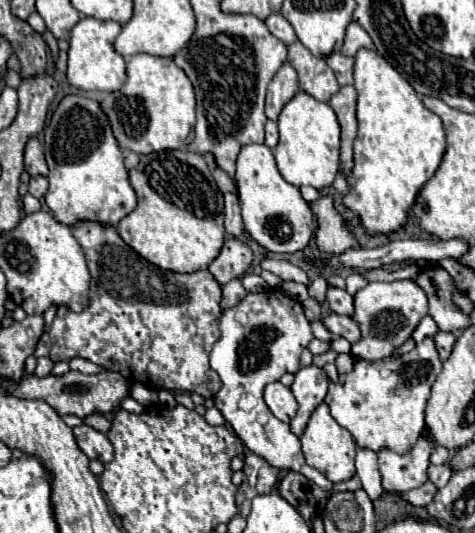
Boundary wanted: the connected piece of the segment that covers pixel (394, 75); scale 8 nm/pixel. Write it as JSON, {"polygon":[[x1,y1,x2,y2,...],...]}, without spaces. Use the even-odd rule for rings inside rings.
{"polygon":[[365,50,363,52,357,52,355,54,355,90,359,94,357,98,357,120,359,120,359,130,357,130,357,138,355,138,355,144,353,144,353,168,351,172,347,174,347,184,349,184,349,190,347,194,343,196,343,206,349,208,351,212,355,212,359,218,361,218,361,224,363,228,367,230,367,234,391,234,391,232,397,232,401,230,405,224,407,224,407,216,409,216,409,210,411,206,415,204,423,184,427,180,433,178,433,174,437,172,441,160,443,160,443,154,445,154,445,132,443,132,443,124,441,120,423,106,423,102,419,100,419,96,415,94,415,90,411,88,411,84,407,84,407,80,403,80,403,76,399,76,399,72,395,72,395,68,391,68,391,64,387,64,387,60,383,60,383,56,379,56,375,50]]}

